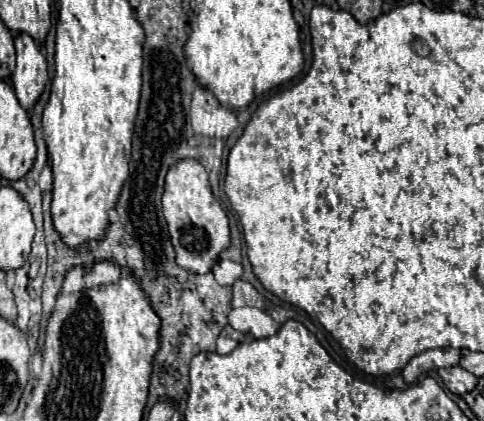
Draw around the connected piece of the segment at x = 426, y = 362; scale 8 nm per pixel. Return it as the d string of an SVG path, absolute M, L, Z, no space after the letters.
M432 349L416 355L410 359L410 363L404 367L402 375L406 383L416 383L416 379L422 373L440 369L440 367L454 367L460 361L460 351L458 349Z

